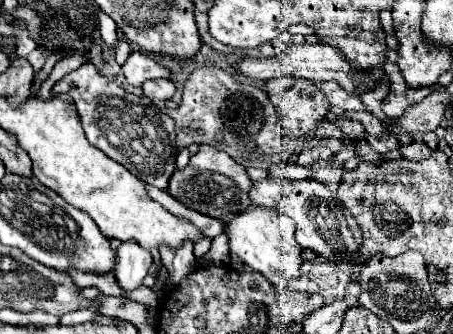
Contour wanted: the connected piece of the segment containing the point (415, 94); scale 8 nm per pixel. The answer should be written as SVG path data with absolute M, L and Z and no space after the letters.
M386 63L384 69L388 69L388 75L390 75L390 93L382 101L382 111L388 117L400 117L408 105L412 105L412 103L420 101L420 97L428 95L426 89L422 89L422 91L408 89L406 81L402 81L402 75L398 73L398 67L394 63Z

